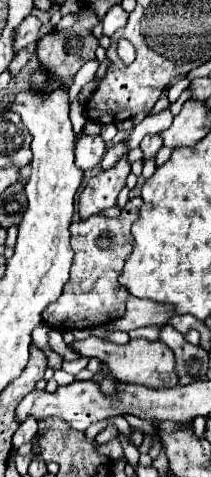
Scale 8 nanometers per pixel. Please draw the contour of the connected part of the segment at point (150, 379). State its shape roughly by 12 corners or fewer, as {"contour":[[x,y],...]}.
{"contour":[[100,337],[72,351],[104,361],[118,381],[176,387],[174,353],[162,341]]}

